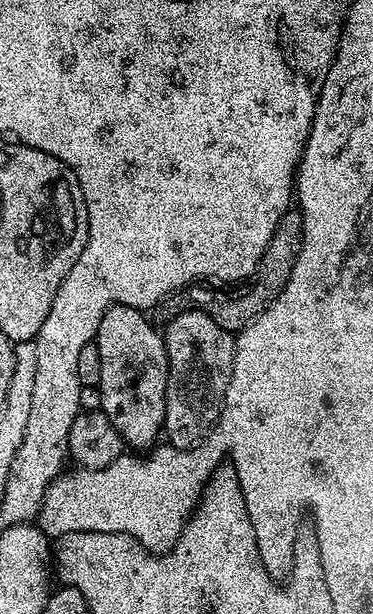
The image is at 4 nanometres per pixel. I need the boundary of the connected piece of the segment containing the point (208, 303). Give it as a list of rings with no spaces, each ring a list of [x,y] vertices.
[[[291,209],[280,217],[276,233],[272,233],[272,242],[268,245],[262,260],[256,265],[248,285],[239,286],[237,289],[218,289],[222,291],[213,291],[210,288],[213,286],[210,285],[191,285],[180,291],[173,291],[153,307],[153,322],[165,325],[180,317],[180,313],[207,311],[214,316],[216,325],[220,325],[225,331],[231,333],[243,331],[252,321],[256,321],[256,317],[260,317],[260,313],[264,313],[264,309],[268,309],[268,305],[272,305],[272,301],[276,301],[276,297],[280,297],[284,285],[288,285],[288,277],[292,277],[292,269],[296,265],[296,257],[300,257],[301,248],[302,213],[297,209]]]

